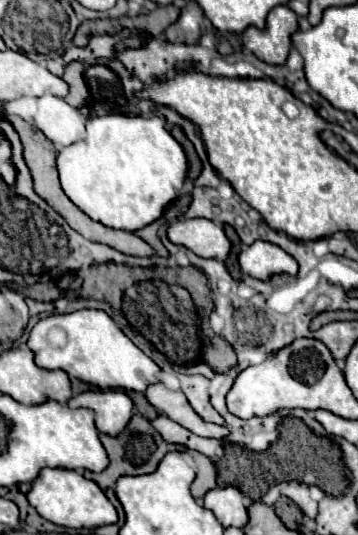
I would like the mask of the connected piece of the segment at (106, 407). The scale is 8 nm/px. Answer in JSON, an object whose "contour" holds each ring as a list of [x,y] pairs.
{"contour":[[[90,390],[68,402],[70,408],[94,410],[94,422],[100,432],[118,434],[126,428],[132,414],[132,400],[120,390]]]}

